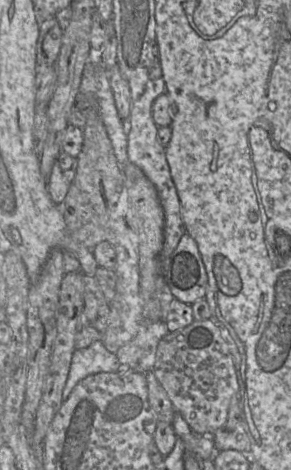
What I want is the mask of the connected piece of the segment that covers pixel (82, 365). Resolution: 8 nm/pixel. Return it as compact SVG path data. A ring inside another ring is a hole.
M95 341L87 348L75 349L63 389L63 401L84 377L99 372L117 372L119 365L116 354L107 350L102 341Z

